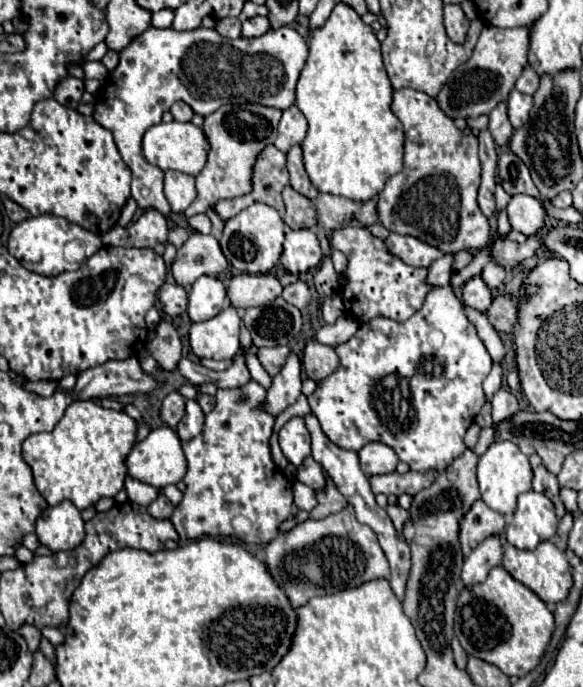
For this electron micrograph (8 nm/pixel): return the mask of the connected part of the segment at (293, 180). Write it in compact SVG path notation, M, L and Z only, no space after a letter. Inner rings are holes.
M292 146L288 152L288 172L290 172L290 184L296 192L300 192L302 196L316 200L318 198L318 190L310 184L310 178L304 170L302 164L302 148L300 146Z

